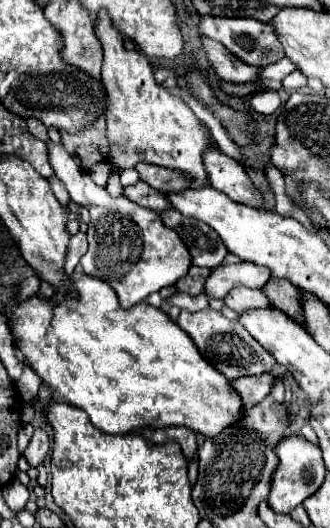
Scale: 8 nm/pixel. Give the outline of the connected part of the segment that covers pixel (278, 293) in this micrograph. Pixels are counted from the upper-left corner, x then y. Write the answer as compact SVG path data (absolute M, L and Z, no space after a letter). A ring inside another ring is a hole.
M271 278L267 282L267 286L263 288L269 304L273 308L283 310L285 314L289 314L291 318L295 318L297 322L303 324L303 308L301 302L297 298L297 286L291 284L289 280L275 280Z

